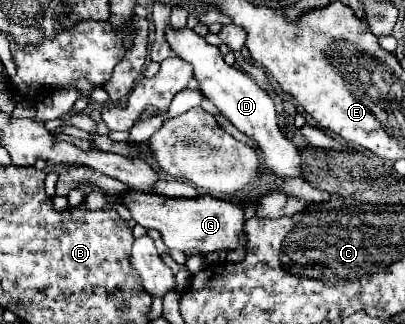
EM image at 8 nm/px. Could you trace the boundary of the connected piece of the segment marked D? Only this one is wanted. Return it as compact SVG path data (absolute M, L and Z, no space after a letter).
M171 26L165 30L167 34L167 42L171 44L171 48L177 52L179 58L187 60L189 64L193 64L195 70L195 80L199 82L199 90L219 108L219 112L243 134L247 134L251 140L257 142L257 150L263 156L263 164L267 166L269 174L287 180L287 178L303 178L303 164L301 164L301 152L299 148L293 144L293 140L289 140L279 126L277 120L277 110L273 100L269 98L269 94L259 88L251 76L247 76L245 72L227 66L223 62L223 56L219 54L217 46L211 46L205 42L205 38L197 36L193 30L183 28L179 32L175 32Z

